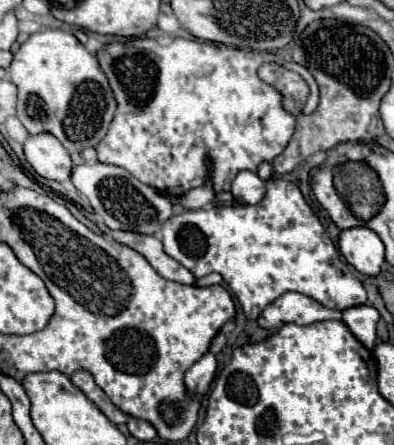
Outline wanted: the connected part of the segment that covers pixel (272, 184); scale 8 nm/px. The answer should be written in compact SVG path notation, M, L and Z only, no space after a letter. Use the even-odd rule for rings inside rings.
M272 176L266 182L266 196L254 206L208 206L200 210L184 210L180 214L170 216L160 226L164 252L186 266L196 278L202 278L210 272L222 274L230 290L242 304L244 314L250 320L256 320L264 306L282 296L284 292L300 292L304 296L314 298L326 308L346 310L352 306L364 304L367 292L363 283L350 272L348 264L340 258L340 252L326 236L324 226L310 210L306 200L300 194L300 188L288 180Z

